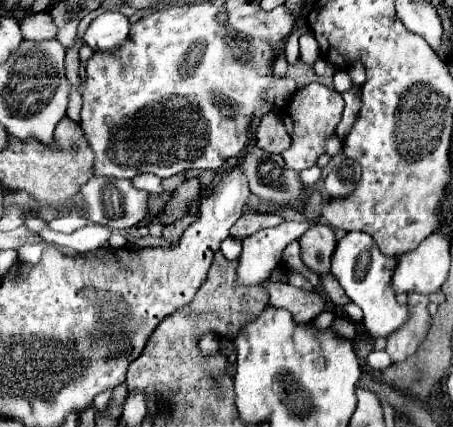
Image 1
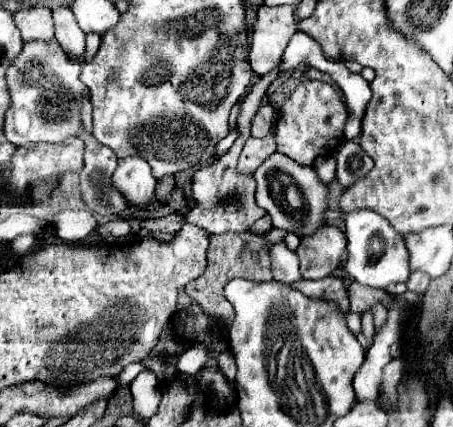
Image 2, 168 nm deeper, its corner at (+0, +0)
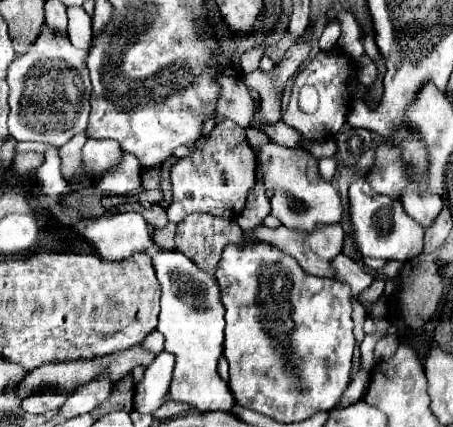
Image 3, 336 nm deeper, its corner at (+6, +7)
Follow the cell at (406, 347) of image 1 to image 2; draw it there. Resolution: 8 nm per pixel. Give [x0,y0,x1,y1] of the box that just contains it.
[407,272,429,294]

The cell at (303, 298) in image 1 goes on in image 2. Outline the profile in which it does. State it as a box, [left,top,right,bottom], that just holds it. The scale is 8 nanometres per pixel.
[291,276,349,312]

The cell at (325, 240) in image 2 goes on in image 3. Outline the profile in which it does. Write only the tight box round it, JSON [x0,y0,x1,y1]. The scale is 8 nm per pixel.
[253,225,343,277]

